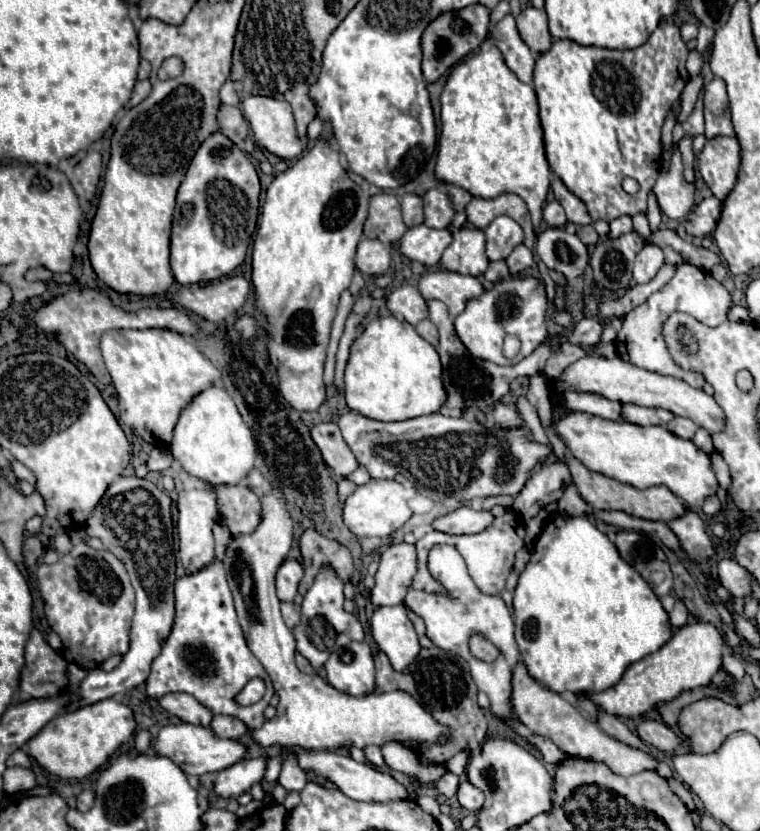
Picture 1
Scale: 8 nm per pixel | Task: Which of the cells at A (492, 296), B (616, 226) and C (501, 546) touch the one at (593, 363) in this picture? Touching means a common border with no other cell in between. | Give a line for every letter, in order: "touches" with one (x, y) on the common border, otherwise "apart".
A: apart
B: apart
C: apart

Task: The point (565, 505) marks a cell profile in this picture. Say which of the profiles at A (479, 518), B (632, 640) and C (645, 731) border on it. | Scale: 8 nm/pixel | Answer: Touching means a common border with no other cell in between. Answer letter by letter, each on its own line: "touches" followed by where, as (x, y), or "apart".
A: apart
B: touches (570, 514)
C: apart

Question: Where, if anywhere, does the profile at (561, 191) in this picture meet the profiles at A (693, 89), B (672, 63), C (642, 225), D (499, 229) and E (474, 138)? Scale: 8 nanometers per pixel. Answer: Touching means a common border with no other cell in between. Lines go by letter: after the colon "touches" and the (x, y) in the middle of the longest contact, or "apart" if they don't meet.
A: apart
B: touches (576, 195)
C: apart
D: apart
E: touches (550, 185)

